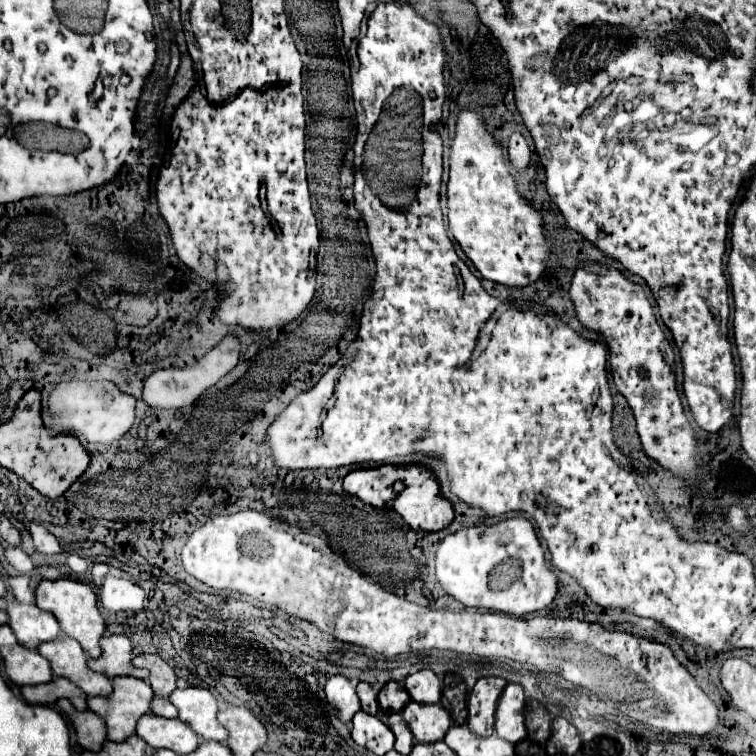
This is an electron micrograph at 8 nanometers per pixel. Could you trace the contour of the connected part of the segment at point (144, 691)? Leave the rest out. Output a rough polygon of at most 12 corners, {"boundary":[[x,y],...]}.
{"boundary":[[115,677],[107,699],[88,697],[105,717],[109,741],[135,733],[151,713],[153,689],[135,677]]}

